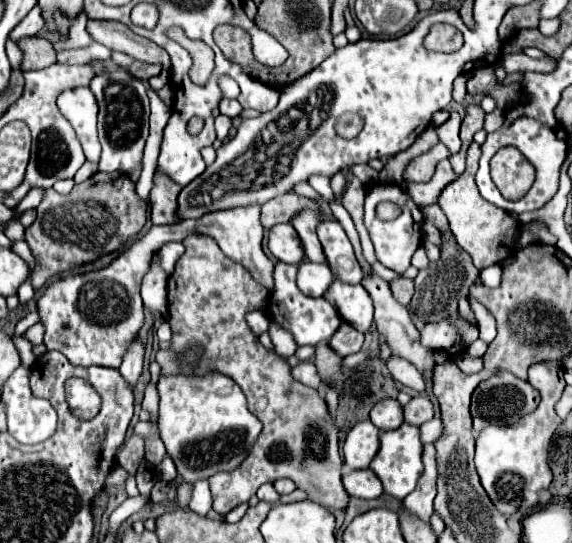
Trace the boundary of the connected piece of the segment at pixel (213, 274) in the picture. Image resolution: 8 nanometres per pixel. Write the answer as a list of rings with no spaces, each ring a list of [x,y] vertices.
[[[189,235],[183,245],[187,247],[187,251],[179,257],[173,275],[169,277],[167,283],[167,299],[169,299],[169,325],[173,329],[173,347],[169,351],[159,351],[157,353],[157,363],[161,365],[161,373],[169,375],[173,373],[173,357],[177,357],[177,353],[185,353],[185,349],[189,349],[189,345],[201,345],[205,349],[205,361],[201,361],[201,365],[197,365],[199,375],[203,375],[205,371],[221,371],[225,375],[229,375],[245,393],[247,397],[247,407],[249,411],[263,423],[263,431],[257,439],[257,443],[253,445],[253,451],[249,453],[249,457],[243,461],[243,465],[231,473],[217,473],[213,477],[209,477],[209,485],[211,485],[211,495],[213,495],[213,509],[221,515],[229,513],[235,505],[249,501],[249,497],[253,497],[257,493],[257,489],[263,483],[273,483],[277,479],[291,479],[295,481],[295,485],[303,491],[309,493],[309,499],[315,503],[321,503],[323,507],[333,509],[343,509],[349,503],[349,495],[343,489],[341,483],[341,453],[339,453],[339,441],[337,441],[337,427],[333,423],[333,417],[327,411],[327,403],[319,397],[319,393],[311,387],[305,387],[301,383],[297,383],[291,377],[291,367],[277,355],[277,353],[269,353],[259,339],[249,333],[251,329],[245,323],[245,313],[259,309],[259,305],[263,303],[263,299],[269,295],[267,289],[263,289],[263,285],[259,285],[249,271],[231,261],[215,243],[215,239],[207,237],[207,235]]]

